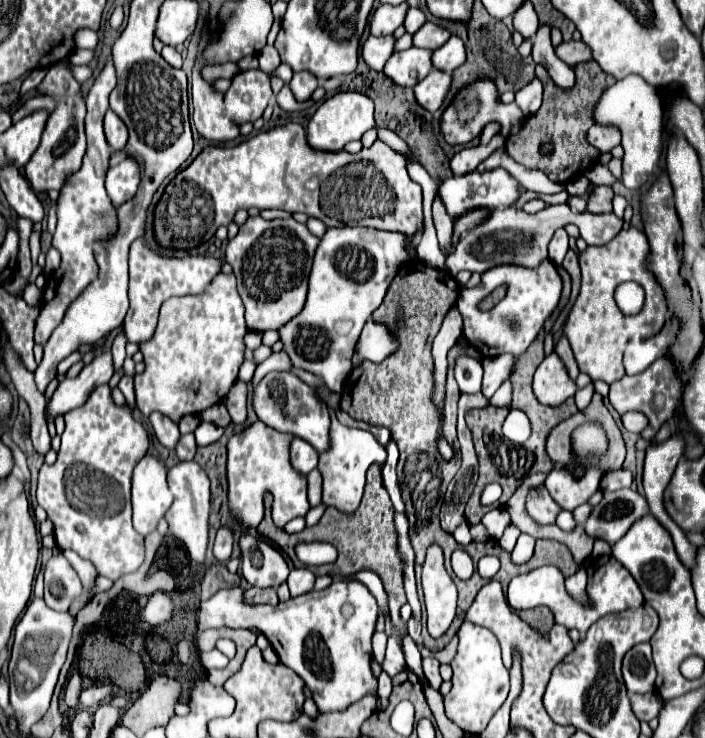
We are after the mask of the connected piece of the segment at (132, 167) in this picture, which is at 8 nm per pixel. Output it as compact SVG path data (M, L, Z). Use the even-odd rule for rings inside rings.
M124 156L118 164L114 164L106 174L106 192L112 204L124 204L126 200L134 198L134 192L140 184L138 164Z

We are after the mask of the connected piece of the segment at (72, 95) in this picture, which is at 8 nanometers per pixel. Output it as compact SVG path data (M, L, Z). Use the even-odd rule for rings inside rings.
M54 64L48 68L44 80L38 86L40 92L48 96L56 96L58 106L50 114L50 120L46 122L42 142L30 162L24 168L24 174L30 182L30 186L36 192L48 192L52 188L62 190L66 180L80 170L82 158L86 152L86 136L84 136L84 116L86 116L86 102L80 94L80 84L74 80L74 76L68 70L68 64Z

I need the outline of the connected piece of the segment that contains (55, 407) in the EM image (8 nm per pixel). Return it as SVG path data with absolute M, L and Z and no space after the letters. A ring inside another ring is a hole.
M110 350L98 352L96 358L88 366L84 366L84 370L76 378L66 378L60 382L58 390L48 402L48 414L54 418L56 414L66 414L68 410L82 406L96 386L108 384L112 374L114 364Z

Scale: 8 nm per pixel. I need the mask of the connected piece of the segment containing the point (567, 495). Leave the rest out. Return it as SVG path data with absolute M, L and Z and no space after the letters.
M572 464L568 468L554 468L554 472L550 472L550 476L544 482L546 490L562 510L574 510L576 506L588 502L588 498L600 488L600 478L604 474L598 468L582 466L586 474L580 480L574 480L572 478L574 466L582 464Z

